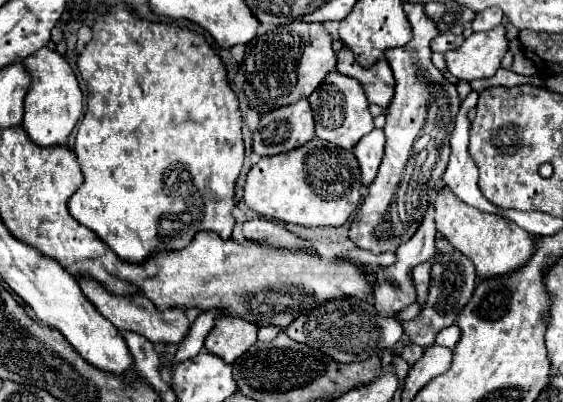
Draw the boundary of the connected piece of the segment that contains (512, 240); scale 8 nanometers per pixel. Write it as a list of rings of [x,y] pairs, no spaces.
[[[444,188],[436,196],[434,208],[436,208],[438,232],[456,250],[460,250],[464,256],[468,256],[472,260],[472,264],[476,266],[478,278],[496,278],[496,276],[512,274],[520,266],[524,266],[534,254],[534,242],[524,228],[520,228],[518,224],[504,220],[496,214],[486,214],[486,212],[480,212],[480,210],[464,204],[448,188]]]

